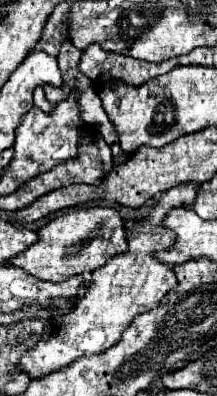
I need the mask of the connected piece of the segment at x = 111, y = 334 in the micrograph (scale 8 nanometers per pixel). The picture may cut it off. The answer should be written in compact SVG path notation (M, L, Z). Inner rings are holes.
M185 182L157 196L157 204L149 210L149 214L139 224L153 224L159 230L157 232L127 230L129 250L114 256L105 266L97 268L91 274L91 284L85 296L79 298L77 306L71 310L71 314L65 314L61 322L47 320L43 336L37 342L37 346L33 346L27 354L19 358L17 362L19 372L25 372L29 378L43 378L51 372L57 372L69 366L81 356L103 354L107 348L119 342L121 334L129 328L135 316L155 308L161 302L161 298L177 286L177 276L173 274L173 268L167 264L161 264L155 258L155 252L167 250L175 244L173 232L163 226L169 210L195 202L199 188L201 186L197 182Z

